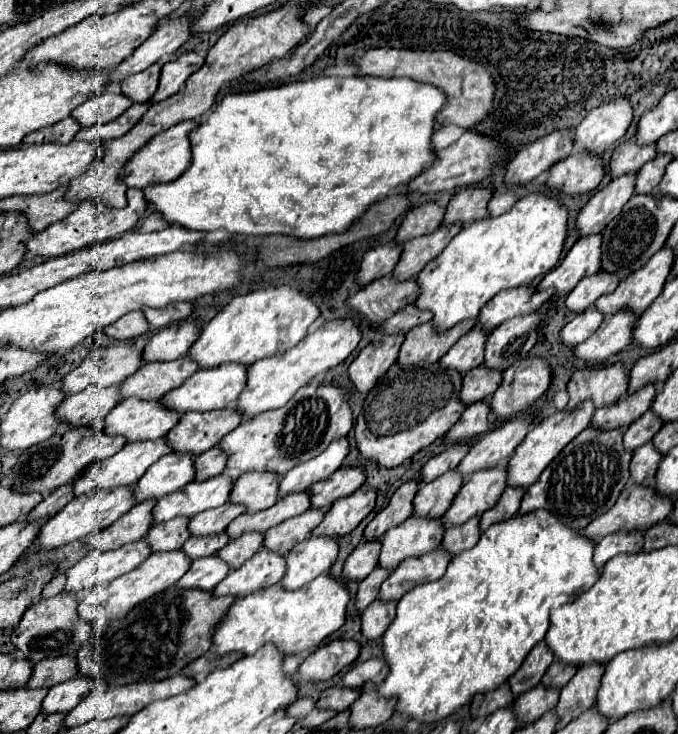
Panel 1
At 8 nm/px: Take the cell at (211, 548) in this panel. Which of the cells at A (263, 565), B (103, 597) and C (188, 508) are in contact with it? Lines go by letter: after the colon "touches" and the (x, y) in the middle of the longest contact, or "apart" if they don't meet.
A: apart
B: touches (186, 554)
C: apart

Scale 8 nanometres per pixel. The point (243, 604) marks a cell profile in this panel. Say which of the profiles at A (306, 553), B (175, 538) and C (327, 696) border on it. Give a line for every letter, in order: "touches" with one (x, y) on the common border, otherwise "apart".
A: touches (304, 585)
B: apart
C: apart

